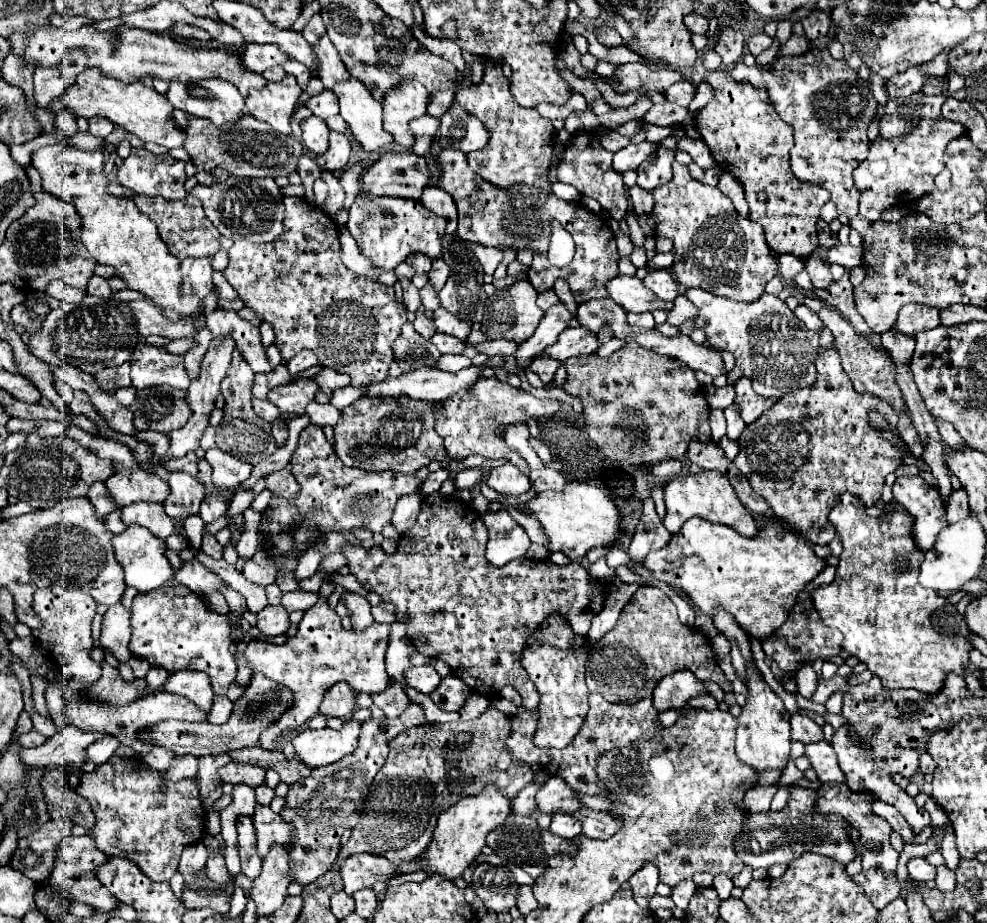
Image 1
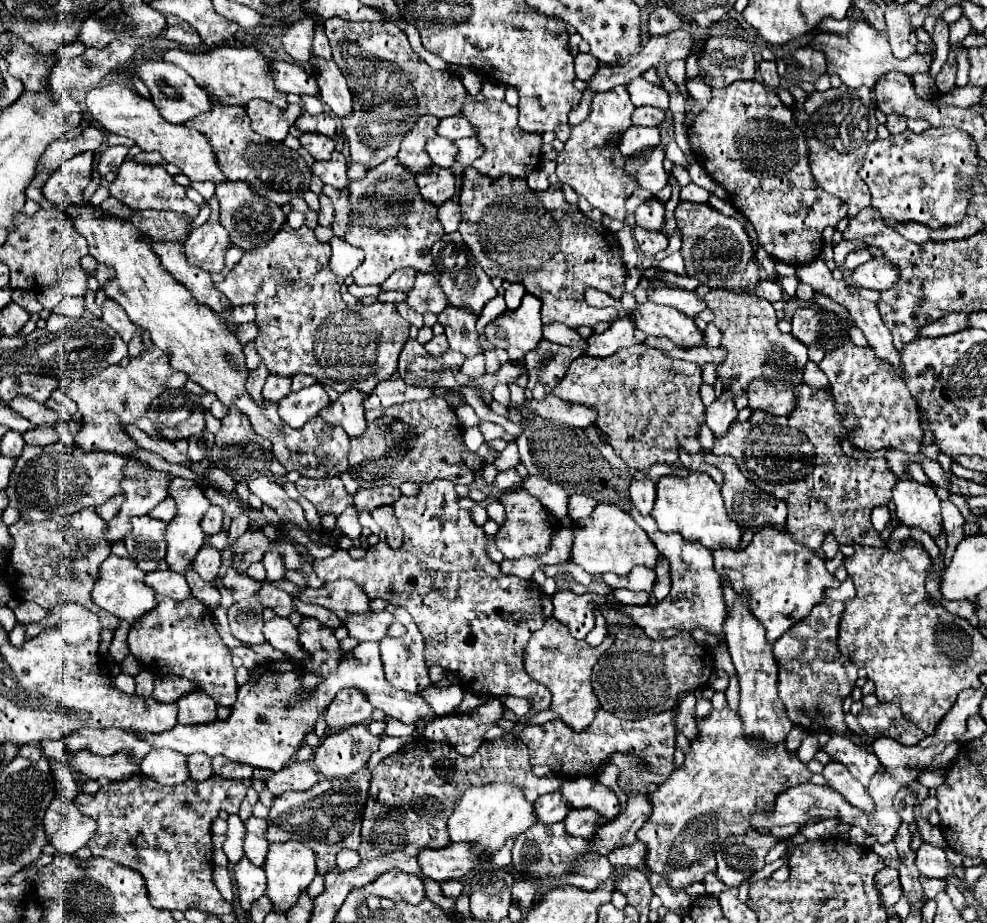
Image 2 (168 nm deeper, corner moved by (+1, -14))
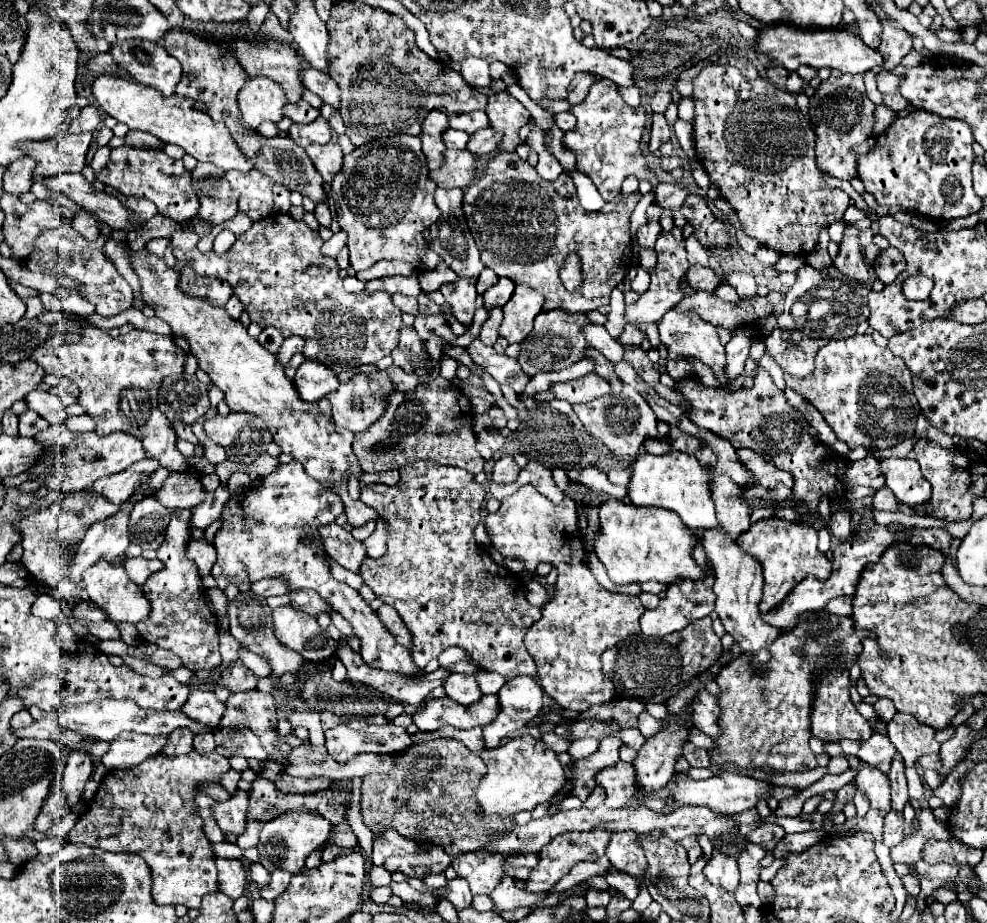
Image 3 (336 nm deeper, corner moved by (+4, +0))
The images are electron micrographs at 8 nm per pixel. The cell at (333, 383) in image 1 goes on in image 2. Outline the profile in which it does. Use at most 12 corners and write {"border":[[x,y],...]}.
{"border":[[357,389],[339,395],[327,411],[331,425],[349,437],[361,437],[367,429],[367,395]]}

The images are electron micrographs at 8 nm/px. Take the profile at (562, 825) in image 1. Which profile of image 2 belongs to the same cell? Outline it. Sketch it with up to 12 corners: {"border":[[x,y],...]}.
{"border":[[573,809],[565,827],[589,839],[605,819],[595,809]]}

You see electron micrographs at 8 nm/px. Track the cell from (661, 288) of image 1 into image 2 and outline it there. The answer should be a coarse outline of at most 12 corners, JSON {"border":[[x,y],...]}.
{"border":[[657,287],[649,299],[697,317],[707,303],[695,291]]}

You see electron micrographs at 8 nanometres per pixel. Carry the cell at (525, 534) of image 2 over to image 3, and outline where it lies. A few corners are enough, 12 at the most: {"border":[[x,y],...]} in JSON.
{"border":[[522,485],[484,517],[492,547],[558,571],[526,637],[564,709],[614,699],[600,653],[640,633],[638,597],[584,563],[572,499]]}

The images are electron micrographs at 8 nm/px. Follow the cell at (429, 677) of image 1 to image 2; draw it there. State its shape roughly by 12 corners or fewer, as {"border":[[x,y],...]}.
{"border":[[429,685],[423,699],[439,715],[455,711],[465,691],[461,685]]}

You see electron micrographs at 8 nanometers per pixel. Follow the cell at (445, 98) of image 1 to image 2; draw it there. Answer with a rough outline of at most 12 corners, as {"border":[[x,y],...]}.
{"border":[[463,115],[441,119],[437,133],[447,139],[475,137]]}

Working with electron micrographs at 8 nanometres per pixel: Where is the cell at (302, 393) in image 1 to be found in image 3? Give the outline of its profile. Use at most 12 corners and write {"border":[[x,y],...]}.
{"border":[[304,361],[294,377],[302,401],[318,401],[338,387],[318,361]]}

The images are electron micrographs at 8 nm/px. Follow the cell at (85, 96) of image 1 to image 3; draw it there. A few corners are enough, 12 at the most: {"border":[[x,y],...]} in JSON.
{"border":[[124,77],[92,93],[130,129],[180,145],[222,171],[246,157],[224,123]]}

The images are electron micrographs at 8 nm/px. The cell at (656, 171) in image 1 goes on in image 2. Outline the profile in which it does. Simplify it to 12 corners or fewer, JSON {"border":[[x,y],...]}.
{"border":[[645,201],[635,211],[635,223],[645,231],[665,225],[665,205]]}

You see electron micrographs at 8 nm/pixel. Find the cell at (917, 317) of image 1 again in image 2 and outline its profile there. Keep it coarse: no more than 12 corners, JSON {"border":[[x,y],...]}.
{"border":[[951,313],[923,327],[921,337],[941,337],[969,329],[965,313]]}

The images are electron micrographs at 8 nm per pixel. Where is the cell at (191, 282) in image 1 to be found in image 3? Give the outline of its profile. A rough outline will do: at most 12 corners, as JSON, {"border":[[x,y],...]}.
{"border":[[198,163],[198,219],[218,227],[238,213],[224,171]]}

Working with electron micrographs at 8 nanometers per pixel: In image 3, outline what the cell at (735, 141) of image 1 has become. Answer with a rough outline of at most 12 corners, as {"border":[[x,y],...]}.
{"border":[[694,79],[694,149],[746,235],[808,255],[850,195],[796,97]]}

